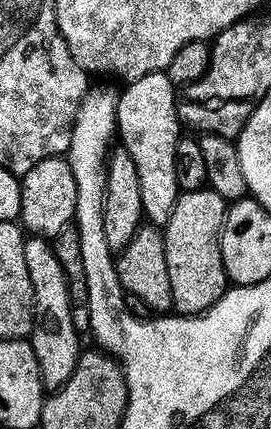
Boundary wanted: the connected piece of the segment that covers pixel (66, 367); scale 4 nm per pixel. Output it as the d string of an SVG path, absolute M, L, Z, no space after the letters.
M28 236L23 242L25 251L25 267L29 267L29 279L33 287L35 315L31 323L29 340L33 347L33 355L37 355L37 367L43 380L44 390L59 389L73 375L73 367L77 367L77 359L81 352L79 346L80 330L76 329L71 314L71 292L67 286L67 276L57 263L52 242L45 237Z

